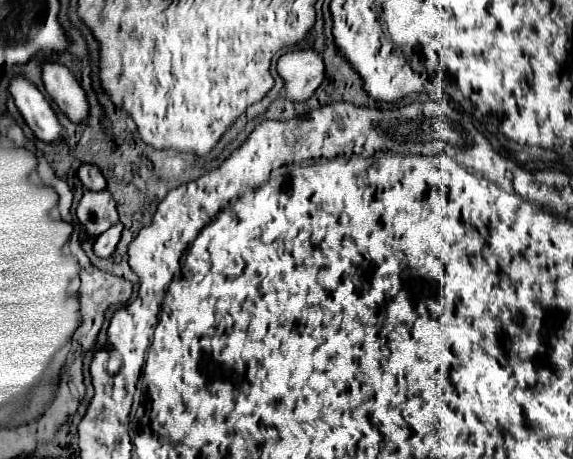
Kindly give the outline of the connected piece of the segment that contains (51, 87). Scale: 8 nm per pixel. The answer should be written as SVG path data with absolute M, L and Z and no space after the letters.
M46 63L42 67L42 79L48 95L72 123L82 125L88 121L86 91L64 65Z

